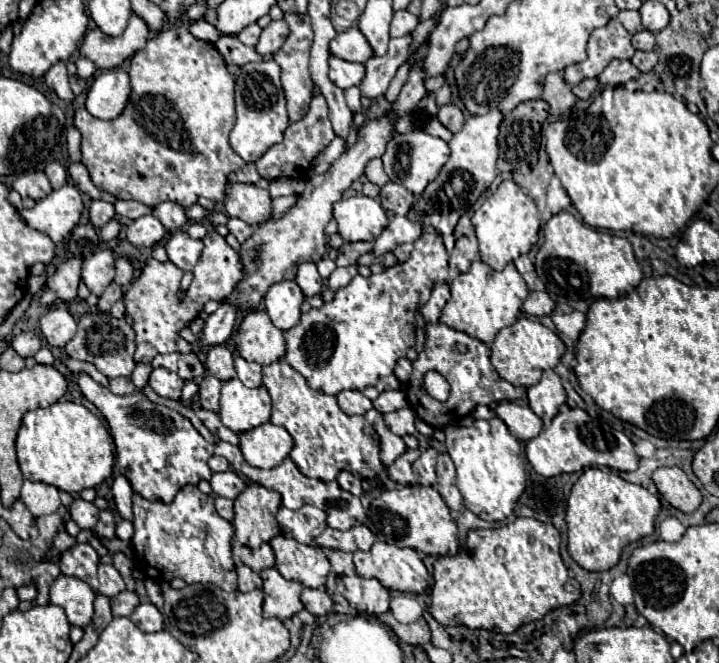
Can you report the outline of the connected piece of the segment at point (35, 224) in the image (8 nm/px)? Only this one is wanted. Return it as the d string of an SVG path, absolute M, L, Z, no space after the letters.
M64 185L38 201L32 209L22 209L20 215L32 229L46 233L54 243L60 243L76 227L82 209L80 191L74 185Z

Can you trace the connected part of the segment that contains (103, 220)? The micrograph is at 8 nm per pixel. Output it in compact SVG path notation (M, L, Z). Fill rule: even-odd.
M92 201L88 211L90 211L90 223L96 229L104 227L114 217L114 205L112 203L104 203L104 201Z

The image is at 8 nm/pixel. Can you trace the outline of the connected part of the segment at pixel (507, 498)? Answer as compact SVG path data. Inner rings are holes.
M498 417L480 421L476 419L470 427L448 425L444 427L446 451L456 465L456 485L464 497L466 509L484 521L502 521L512 515L514 505L526 488L528 480L522 443L508 431L506 423Z

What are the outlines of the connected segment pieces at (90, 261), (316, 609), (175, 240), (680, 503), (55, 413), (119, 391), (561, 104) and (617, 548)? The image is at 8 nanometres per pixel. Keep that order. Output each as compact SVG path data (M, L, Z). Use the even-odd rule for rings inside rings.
M98 249L88 259L84 259L84 265L82 265L82 281L88 285L88 289L96 297L100 297L104 293L104 289L112 283L114 275L116 275L114 263L116 263L118 257L126 257L126 259L130 259L130 263L134 263L132 257L118 255L112 249Z
M304 589L300 599L304 603L304 609L316 617L328 615L332 611L332 599L326 589Z
M178 231L168 239L166 251L168 251L168 259L178 269L184 271L184 277L181 280L181 292L184 293L186 287L190 285L190 281L192 281L192 267L200 259L202 241L200 239L190 239L186 231Z
M660 467L654 471L652 481L658 493L682 513L694 513L702 503L702 493L680 467Z
M58 401L46 409L28 411L22 417L22 427L16 437L16 453L24 479L48 483L66 493L80 493L82 489L100 485L106 477L112 475L114 467L114 441L106 425L100 421L98 415L88 411L84 405L76 405L72 401Z
M116 377L110 381L110 391L116 395L130 395L136 391L136 387L130 377Z
M550 73L546 77L542 99L550 105L550 115L554 115L554 117L562 117L562 115L570 113L570 109L576 103L576 97L572 95L570 87L564 83L560 73Z
M588 467L574 483L568 497L568 553L586 571L608 571L618 563L628 543L654 533L658 511L660 499L642 485L628 483L616 473Z

